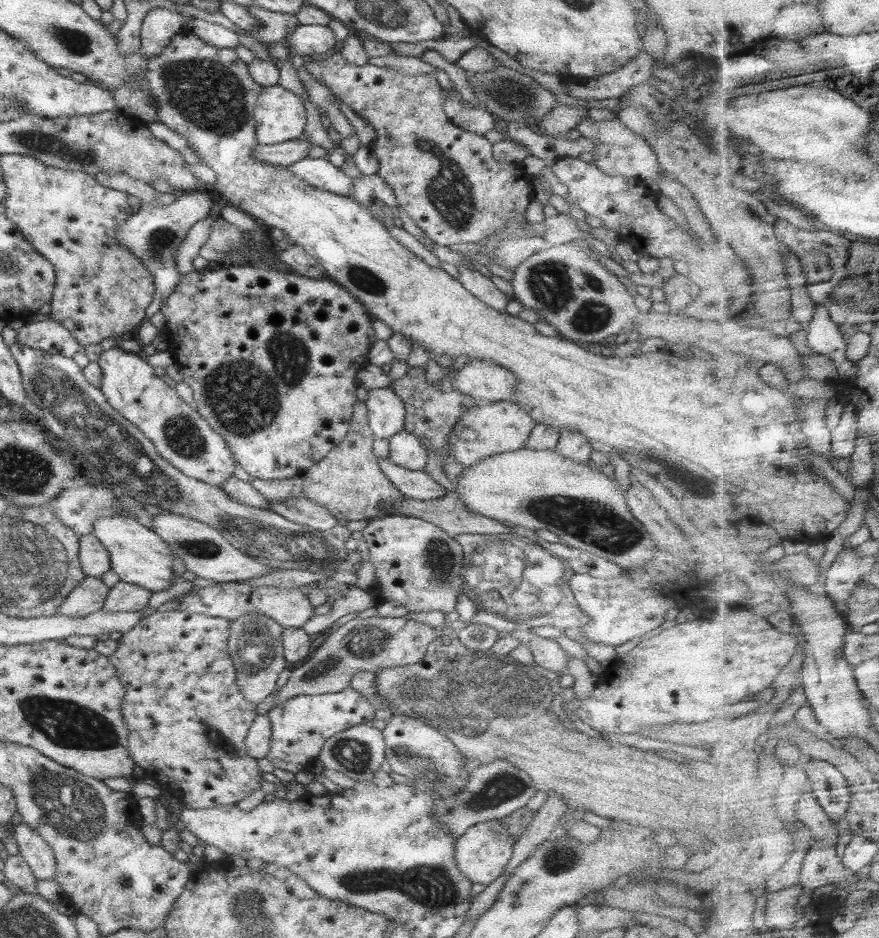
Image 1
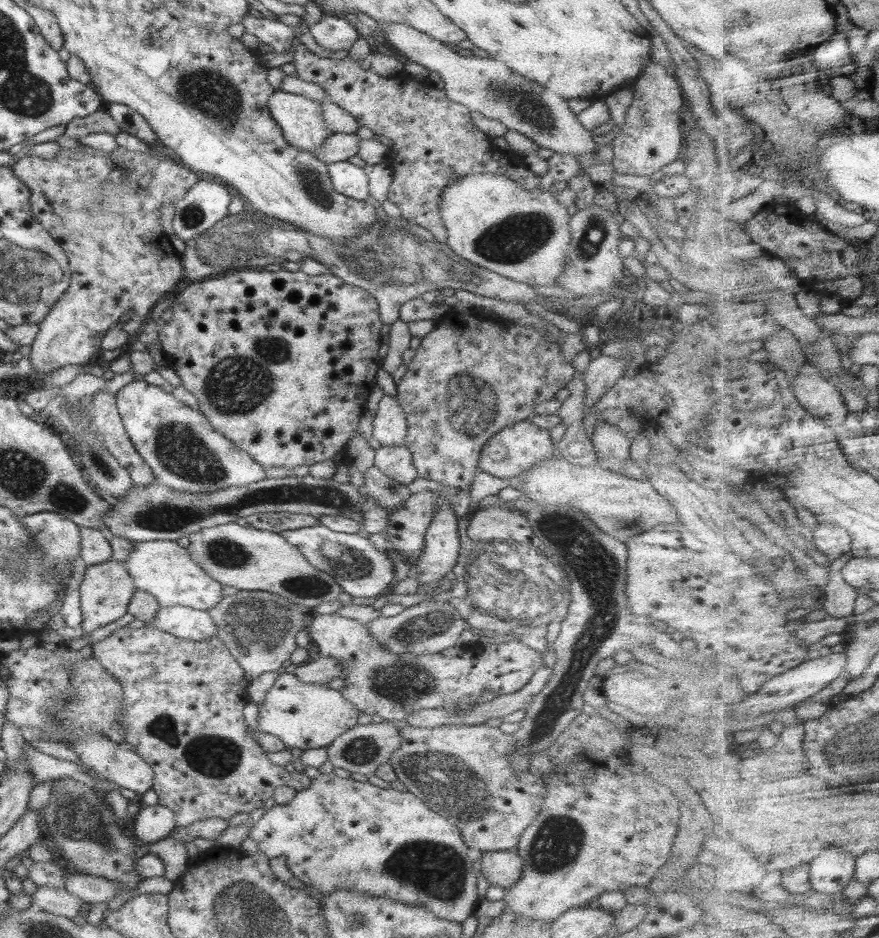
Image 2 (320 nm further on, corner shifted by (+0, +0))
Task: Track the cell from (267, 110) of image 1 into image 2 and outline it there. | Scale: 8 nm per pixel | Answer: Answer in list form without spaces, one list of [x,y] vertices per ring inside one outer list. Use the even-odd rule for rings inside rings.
[[[273,91],[267,107],[280,125],[282,138],[299,150],[312,153],[333,134],[324,122],[320,104],[308,97]]]

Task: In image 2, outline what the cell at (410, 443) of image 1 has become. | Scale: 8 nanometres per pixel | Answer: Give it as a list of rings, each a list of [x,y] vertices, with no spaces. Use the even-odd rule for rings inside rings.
[[[405,444],[381,446],[376,449],[374,465],[395,483],[409,486],[419,478],[411,452]]]

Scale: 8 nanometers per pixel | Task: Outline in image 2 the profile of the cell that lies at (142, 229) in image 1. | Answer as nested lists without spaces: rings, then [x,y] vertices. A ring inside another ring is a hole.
[[[202,177],[196,181],[196,184],[192,185],[184,198],[175,204],[175,213],[172,220],[172,228],[183,242],[206,232],[229,214],[228,207],[231,203],[229,191],[228,187],[220,185],[210,178]]]

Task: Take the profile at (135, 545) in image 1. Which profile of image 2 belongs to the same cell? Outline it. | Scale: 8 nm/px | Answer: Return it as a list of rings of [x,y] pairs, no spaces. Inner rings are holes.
[[[152,540],[134,544],[128,561],[123,562],[137,589],[156,597],[160,607],[184,606],[208,611],[223,599],[222,585],[199,564],[195,564],[186,549],[175,541]]]

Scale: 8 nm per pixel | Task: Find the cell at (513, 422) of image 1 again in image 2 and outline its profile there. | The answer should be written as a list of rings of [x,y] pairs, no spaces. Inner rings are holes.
[[[522,420],[504,427],[482,447],[479,458],[479,470],[497,478],[508,479],[522,475],[541,460],[548,460],[556,453],[555,445],[550,439],[550,432],[536,426],[530,420]]]

